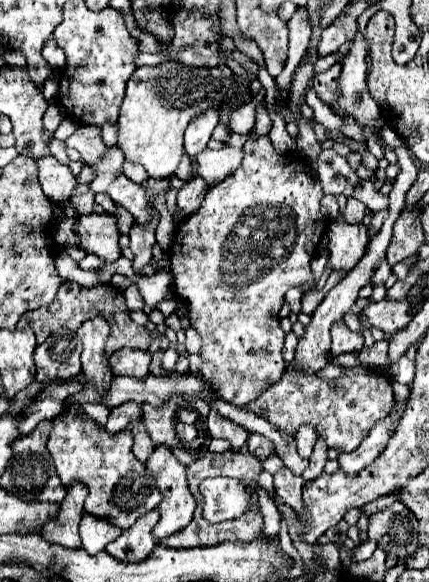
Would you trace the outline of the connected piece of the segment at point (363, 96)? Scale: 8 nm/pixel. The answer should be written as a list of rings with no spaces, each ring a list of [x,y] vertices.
[[[356,33],[352,41],[352,51],[342,63],[342,75],[338,79],[338,99],[330,105],[336,115],[352,115],[360,125],[368,125],[376,131],[376,121],[382,119],[380,107],[366,87],[366,55],[368,43],[364,33]]]

